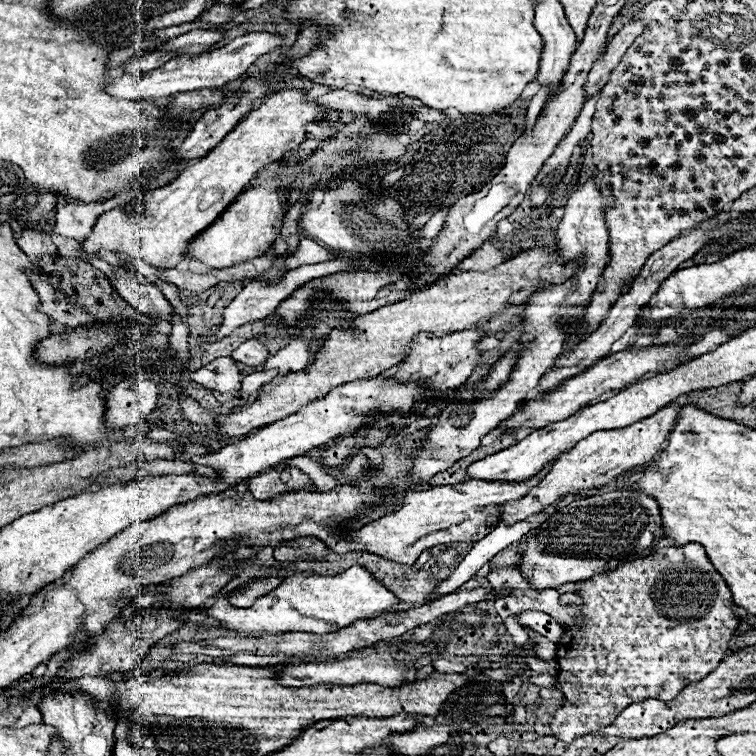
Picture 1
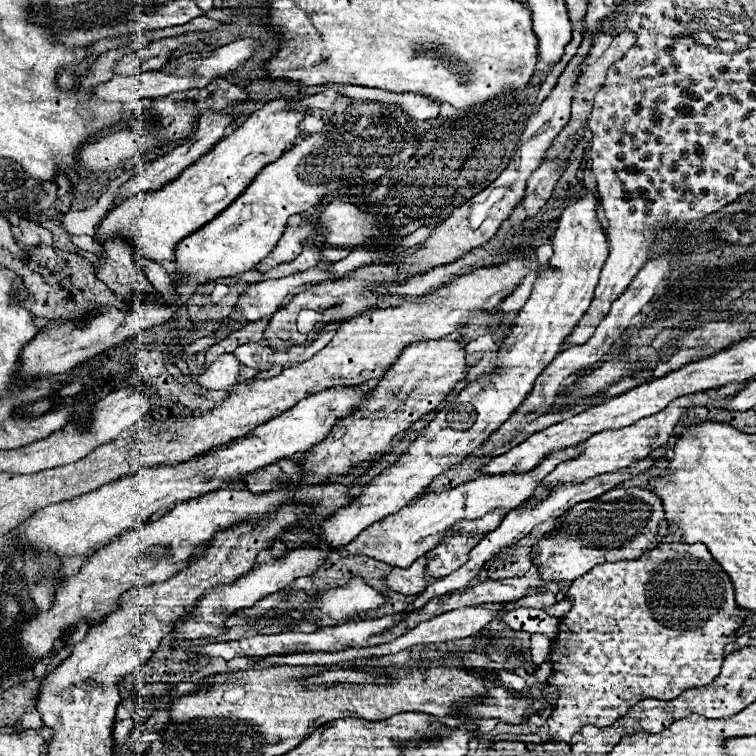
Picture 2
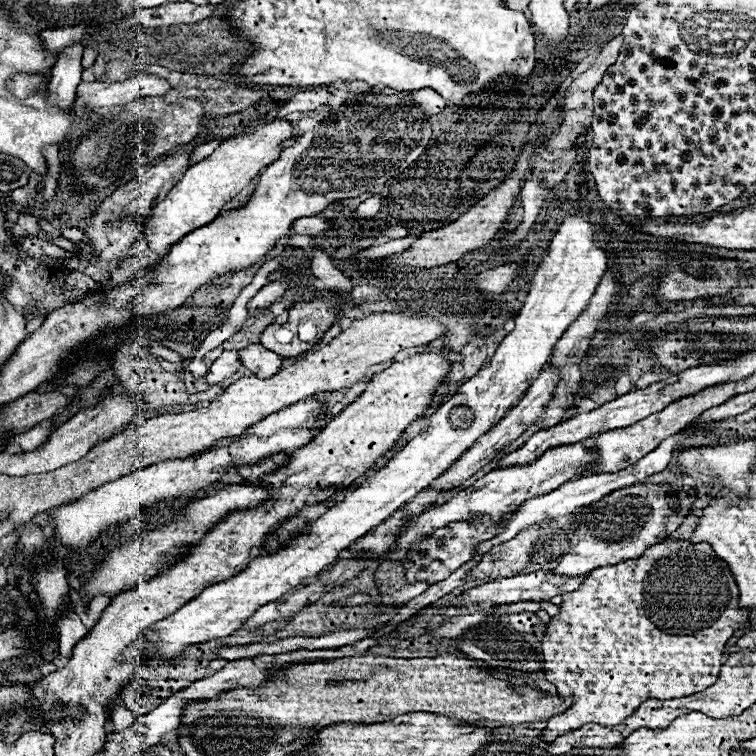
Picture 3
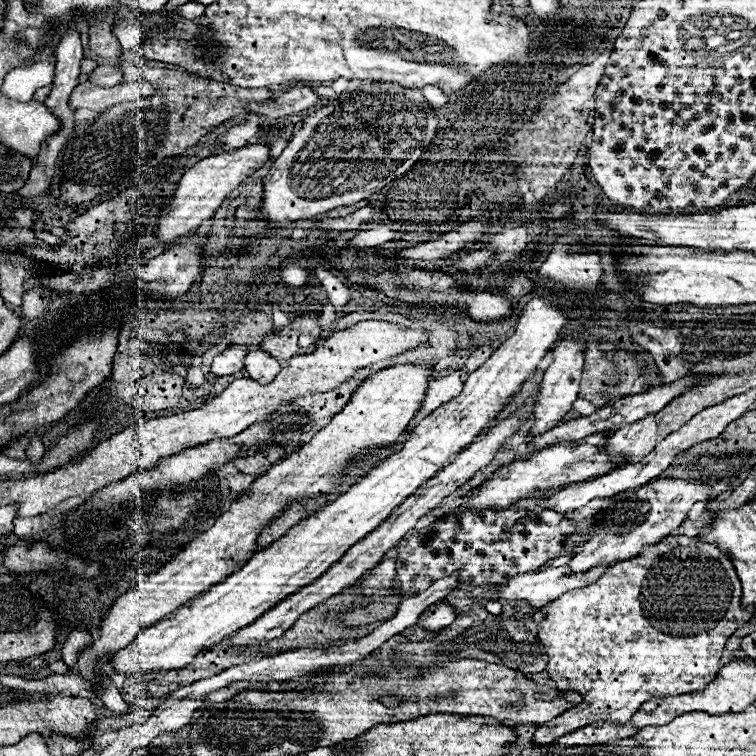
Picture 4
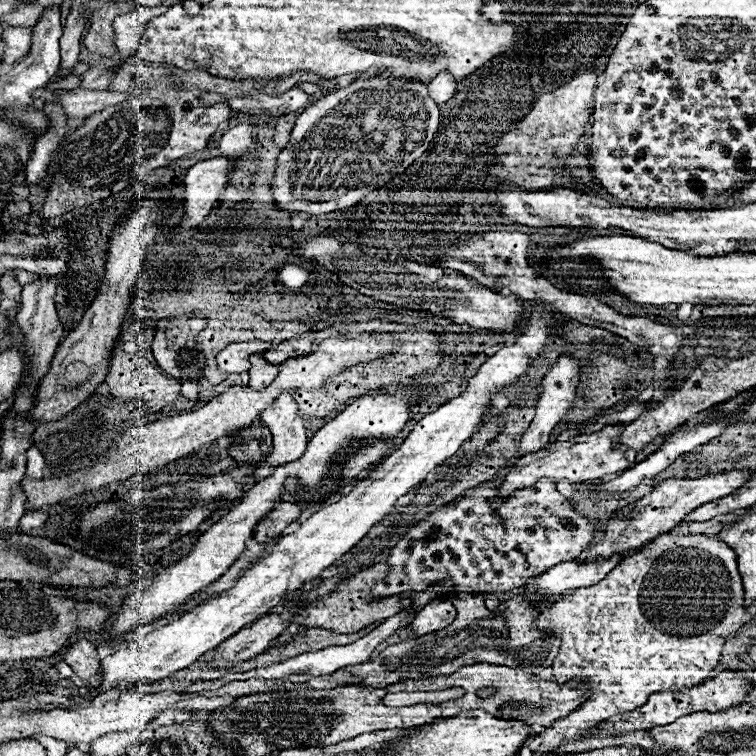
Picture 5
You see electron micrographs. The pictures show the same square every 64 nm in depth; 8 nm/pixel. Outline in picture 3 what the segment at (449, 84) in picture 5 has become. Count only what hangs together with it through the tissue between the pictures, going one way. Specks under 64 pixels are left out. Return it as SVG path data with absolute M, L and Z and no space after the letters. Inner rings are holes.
M418 90L418 92L407 93L407 95L412 96L426 118L432 118L432 116L440 114L446 106L444 98L440 98L434 90Z

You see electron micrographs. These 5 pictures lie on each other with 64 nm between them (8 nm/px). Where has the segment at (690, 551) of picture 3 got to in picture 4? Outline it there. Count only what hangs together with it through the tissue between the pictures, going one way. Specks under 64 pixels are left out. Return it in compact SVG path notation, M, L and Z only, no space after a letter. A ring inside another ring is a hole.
M664 540L644 546L644 550L628 562L608 566L594 584L566 592L558 600L546 604L542 608L546 620L540 626L538 640L544 644L548 654L548 678L554 680L562 692L578 692L582 702L552 722L542 724L534 734L534 742L554 744L560 736L596 720L624 724L644 702L648 702L648 698L680 696L708 686L718 674L726 640L754 616L754 608L742 610L740 598L742 592L736 570L728 556L716 550L716 544L708 542L704 546L682 546L668 544Z

